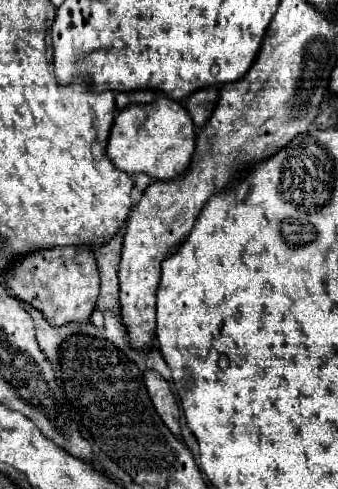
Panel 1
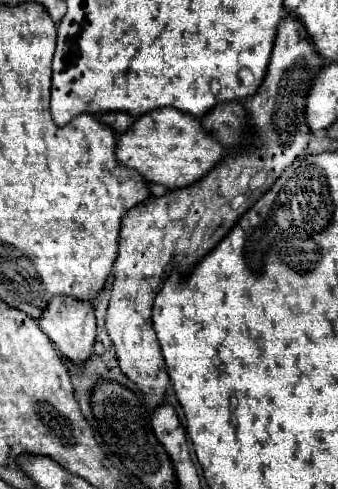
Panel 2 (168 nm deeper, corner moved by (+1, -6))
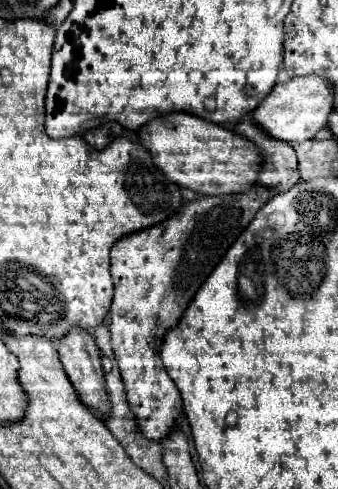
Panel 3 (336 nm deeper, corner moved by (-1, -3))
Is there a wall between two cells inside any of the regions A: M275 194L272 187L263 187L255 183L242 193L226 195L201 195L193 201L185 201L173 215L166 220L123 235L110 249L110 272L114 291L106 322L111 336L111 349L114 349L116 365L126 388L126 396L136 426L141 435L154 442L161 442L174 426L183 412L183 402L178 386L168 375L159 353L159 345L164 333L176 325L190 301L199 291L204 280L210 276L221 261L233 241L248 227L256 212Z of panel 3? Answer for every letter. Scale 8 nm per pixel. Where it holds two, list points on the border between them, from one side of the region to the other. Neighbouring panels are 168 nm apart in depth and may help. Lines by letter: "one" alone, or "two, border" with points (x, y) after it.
A: one

